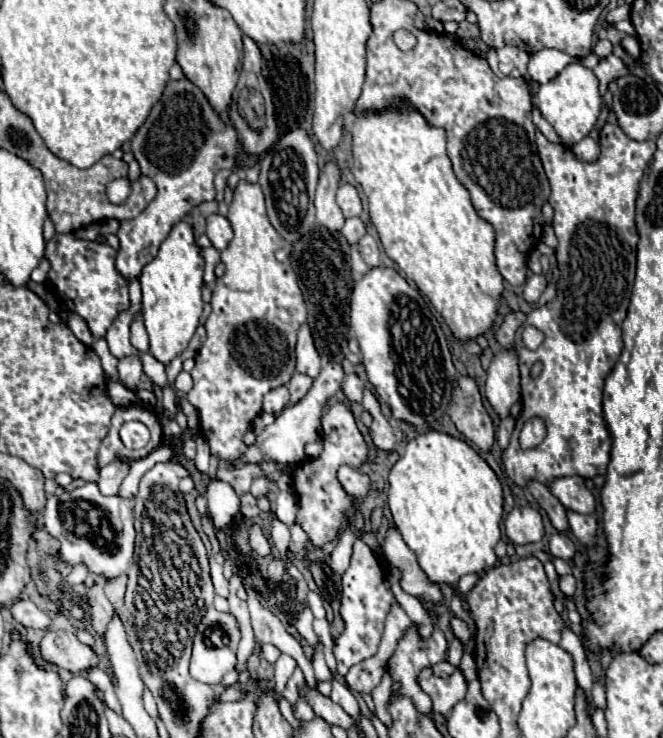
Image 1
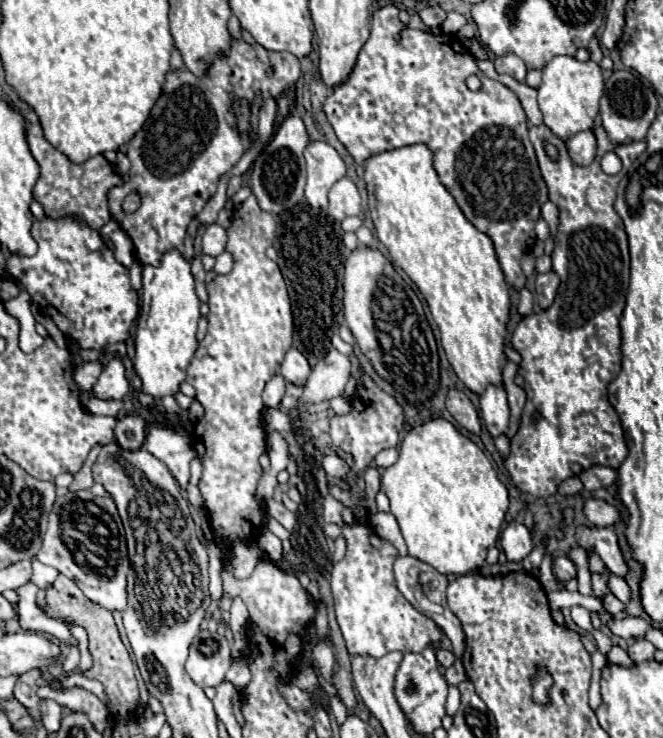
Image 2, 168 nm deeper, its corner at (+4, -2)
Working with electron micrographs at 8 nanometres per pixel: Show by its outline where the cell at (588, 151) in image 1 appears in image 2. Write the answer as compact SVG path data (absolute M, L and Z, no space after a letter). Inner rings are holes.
M585 130L585 132L571 136L567 140L567 150L569 150L569 156L575 164L589 166L595 160L595 154L597 154L597 144L595 144L593 132Z

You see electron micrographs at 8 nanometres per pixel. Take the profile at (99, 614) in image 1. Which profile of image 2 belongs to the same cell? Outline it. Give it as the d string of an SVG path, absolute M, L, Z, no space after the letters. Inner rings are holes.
M57 576L57 580L51 584L51 588L45 592L45 602L47 606L43 608L43 614L61 620L67 624L83 626L89 636L89 652L93 656L93 666L83 672L87 678L95 678L103 684L105 694L107 694L107 708L111 712L111 718L115 722L129 722L137 714L137 704L139 704L139 688L137 688L137 678L135 678L135 668L129 658L127 648L123 646L115 620L105 608L97 608L91 600L85 600L83 592L67 578L67 576Z

